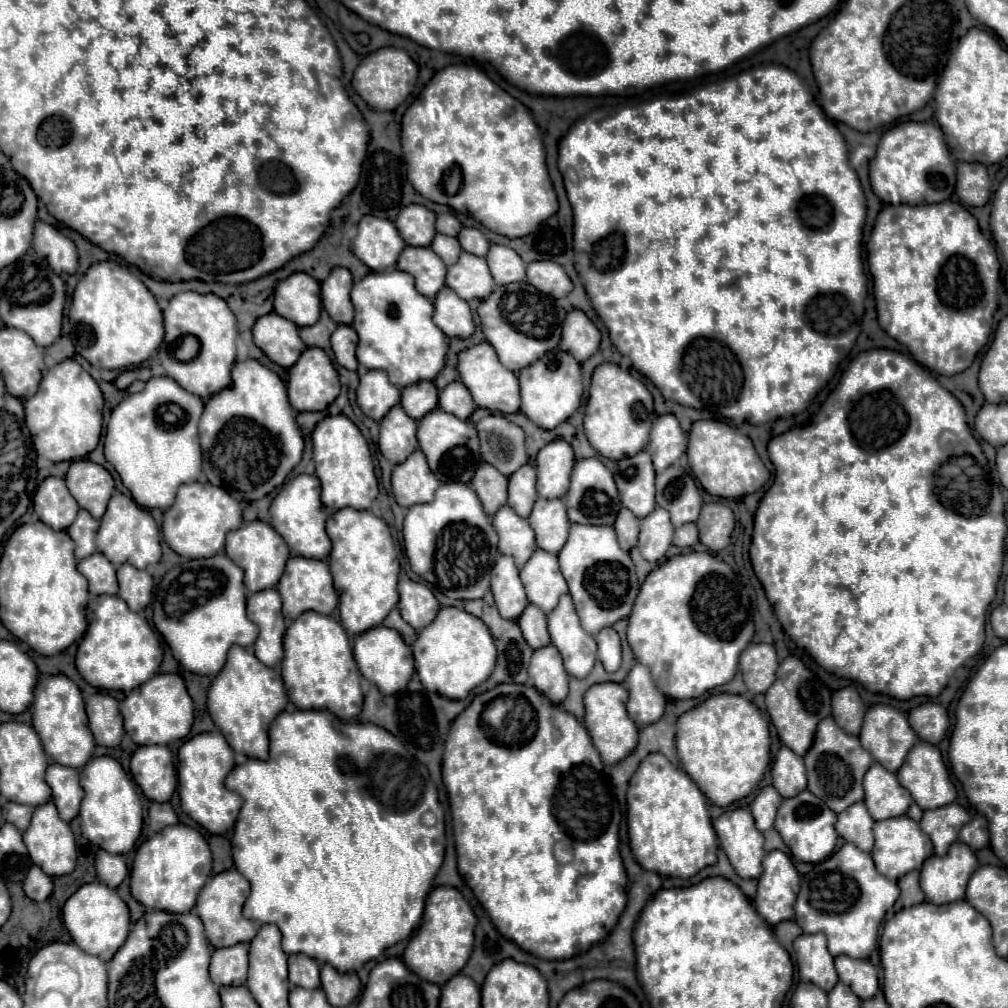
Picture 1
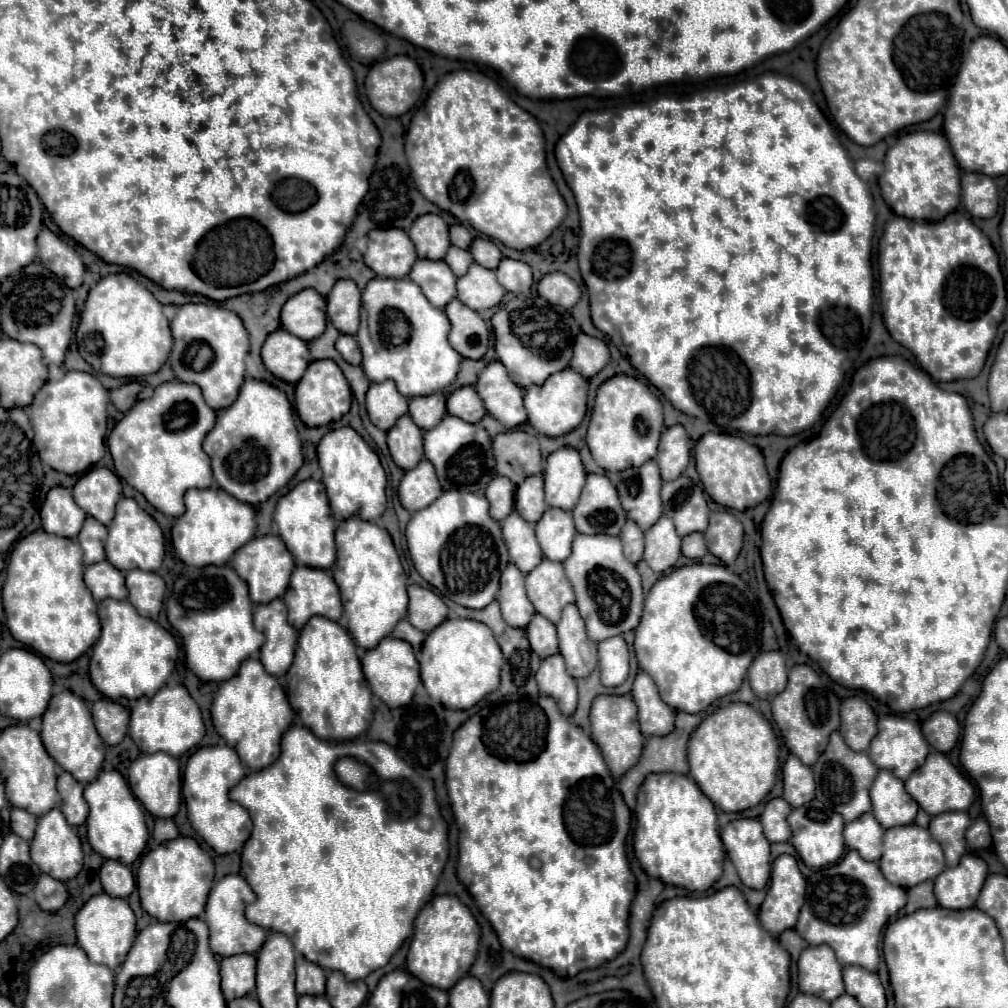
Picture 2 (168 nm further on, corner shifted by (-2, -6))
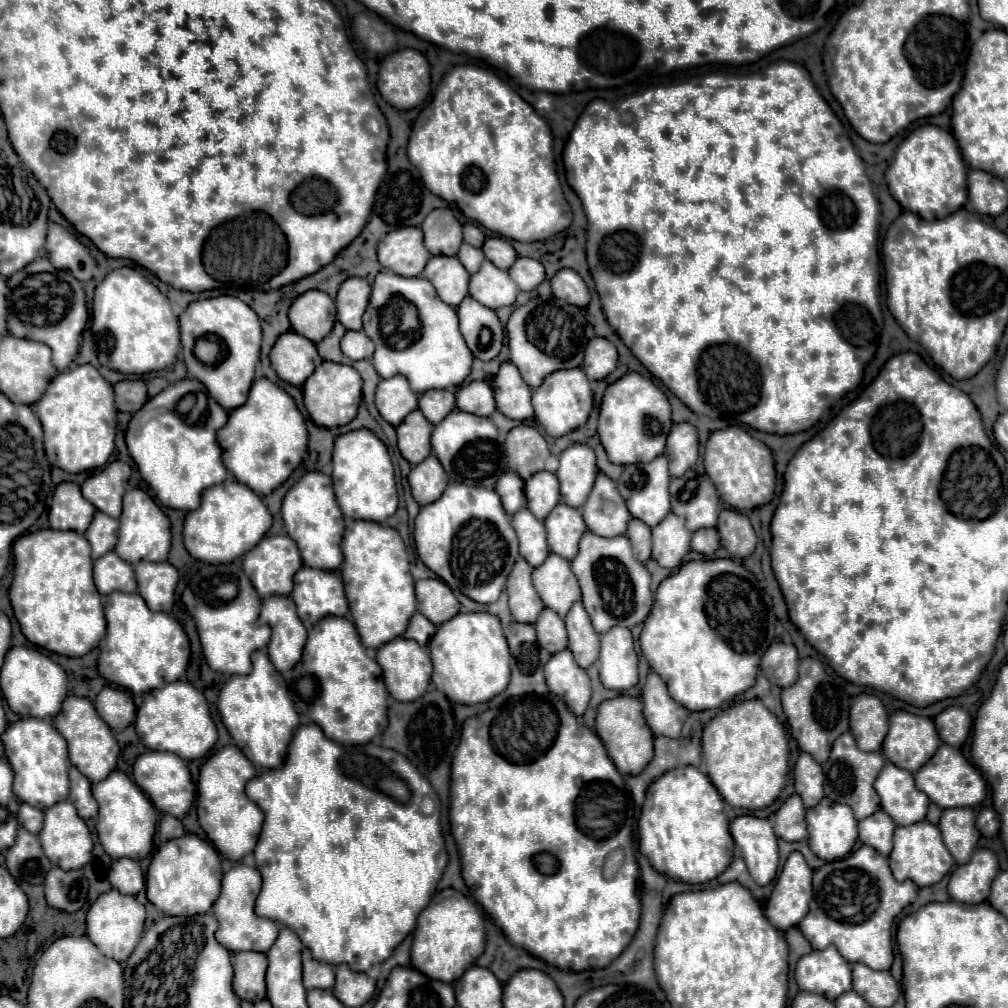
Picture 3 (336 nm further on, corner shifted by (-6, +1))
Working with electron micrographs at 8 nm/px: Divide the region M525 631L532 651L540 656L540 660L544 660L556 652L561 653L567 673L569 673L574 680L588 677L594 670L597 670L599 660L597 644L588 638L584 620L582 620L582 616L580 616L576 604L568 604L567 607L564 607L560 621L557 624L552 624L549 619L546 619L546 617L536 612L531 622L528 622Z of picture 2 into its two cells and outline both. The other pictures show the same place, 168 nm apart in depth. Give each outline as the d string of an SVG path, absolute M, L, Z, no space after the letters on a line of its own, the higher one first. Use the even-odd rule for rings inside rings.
M576 604L564 607L560 621L555 627L559 639L559 653L562 654L567 673L574 680L578 680L597 670L597 644L588 638L584 620Z
M538 612L532 617L531 622L528 622L525 631L532 651L540 656L540 660L559 652L559 639L557 639L555 624Z

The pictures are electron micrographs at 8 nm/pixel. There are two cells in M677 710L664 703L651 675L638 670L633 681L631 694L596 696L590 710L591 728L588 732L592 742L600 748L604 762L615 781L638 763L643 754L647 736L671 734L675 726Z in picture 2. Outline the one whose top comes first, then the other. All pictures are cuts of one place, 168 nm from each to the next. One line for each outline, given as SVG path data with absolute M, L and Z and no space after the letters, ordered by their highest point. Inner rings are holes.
M638 670L633 681L631 697L637 707L639 729L644 736L671 734L675 726L677 710L664 703L651 675Z
M631 694L596 696L590 710L591 728L588 732L592 742L600 748L604 762L615 781L620 780L626 771L638 763L643 754L646 736L640 732L637 720L637 707Z

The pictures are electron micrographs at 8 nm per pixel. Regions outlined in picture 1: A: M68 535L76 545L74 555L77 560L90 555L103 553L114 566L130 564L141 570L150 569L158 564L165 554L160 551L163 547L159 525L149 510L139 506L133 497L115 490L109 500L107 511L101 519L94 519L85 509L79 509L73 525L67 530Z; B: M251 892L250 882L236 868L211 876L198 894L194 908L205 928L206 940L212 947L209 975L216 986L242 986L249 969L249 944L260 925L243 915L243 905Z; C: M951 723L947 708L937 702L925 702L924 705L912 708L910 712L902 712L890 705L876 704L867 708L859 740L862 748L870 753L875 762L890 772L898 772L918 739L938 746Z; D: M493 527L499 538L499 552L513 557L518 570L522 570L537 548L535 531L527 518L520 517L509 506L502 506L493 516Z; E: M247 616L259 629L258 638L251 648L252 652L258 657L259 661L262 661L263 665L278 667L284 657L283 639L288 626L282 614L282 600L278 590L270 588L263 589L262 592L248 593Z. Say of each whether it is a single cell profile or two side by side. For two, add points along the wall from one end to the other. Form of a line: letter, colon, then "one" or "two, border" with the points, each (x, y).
A: two, border (99, 520), (99, 527), (94, 539), (97, 551)
B: two, border (248, 944), (238, 942), (229, 946), (212, 949)
C: two, border (907, 712), (910, 727), (918, 738)
D: one
E: one

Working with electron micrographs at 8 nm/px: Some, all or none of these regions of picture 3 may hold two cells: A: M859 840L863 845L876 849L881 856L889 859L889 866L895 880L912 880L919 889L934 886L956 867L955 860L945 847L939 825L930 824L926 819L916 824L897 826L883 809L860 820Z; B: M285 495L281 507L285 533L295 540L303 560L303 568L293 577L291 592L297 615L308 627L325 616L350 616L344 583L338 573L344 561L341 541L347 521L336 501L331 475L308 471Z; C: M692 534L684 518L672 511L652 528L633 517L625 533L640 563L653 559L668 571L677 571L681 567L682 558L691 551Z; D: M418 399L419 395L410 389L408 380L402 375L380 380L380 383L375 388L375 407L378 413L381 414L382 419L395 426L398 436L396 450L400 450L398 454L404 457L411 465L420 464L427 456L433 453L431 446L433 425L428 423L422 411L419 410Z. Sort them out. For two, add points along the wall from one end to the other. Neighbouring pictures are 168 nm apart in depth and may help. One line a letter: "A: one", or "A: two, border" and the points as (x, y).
A: two, border (897, 826), (892, 835), (892, 849), (888, 857)
B: two, border (303, 565), (320, 568), (337, 571)
C: two, border (651, 528), (651, 543), (651, 558)
D: two, border (418, 409), (410, 411), (395, 427)

